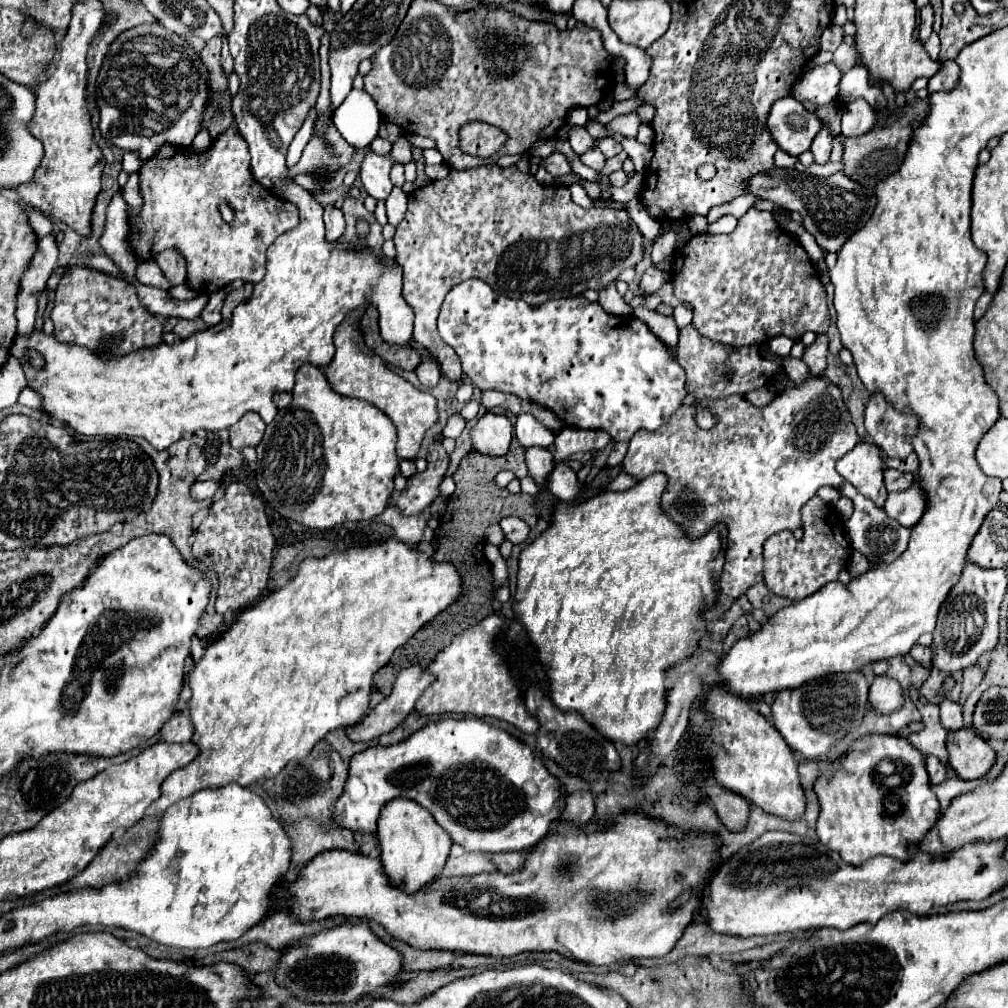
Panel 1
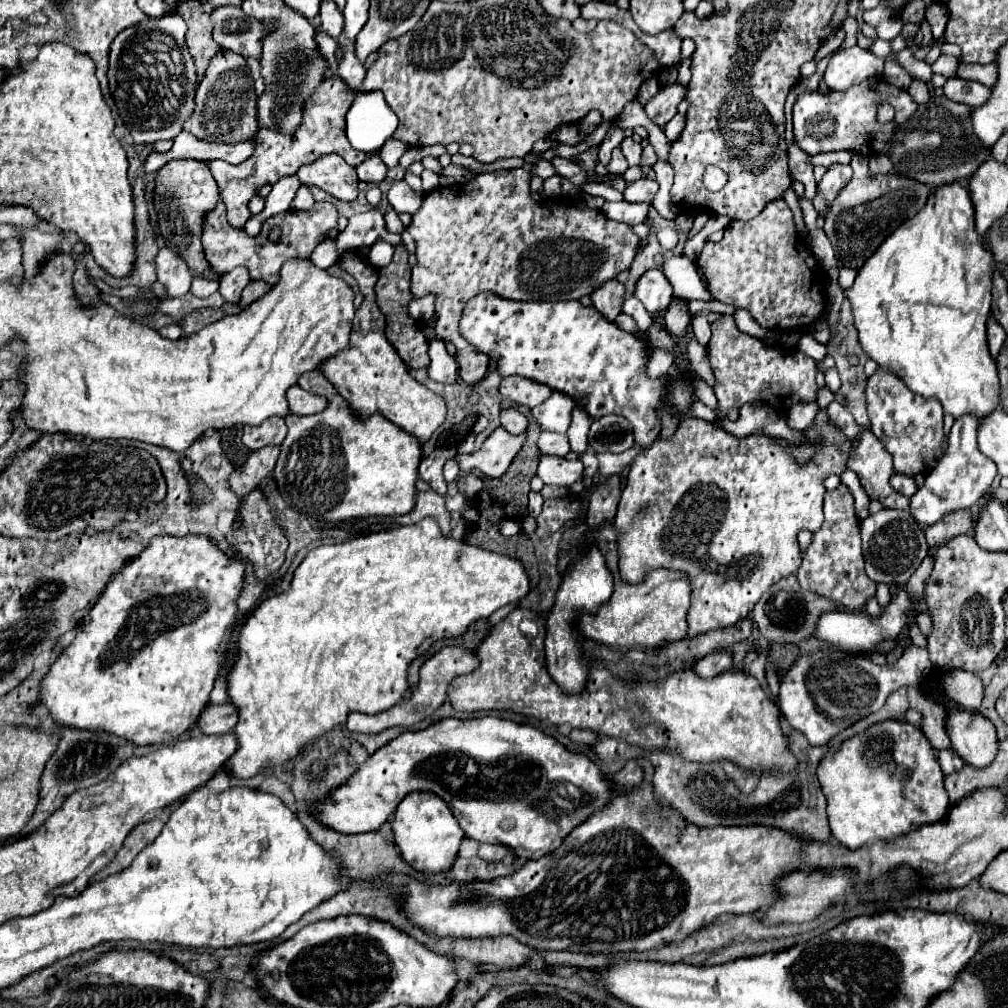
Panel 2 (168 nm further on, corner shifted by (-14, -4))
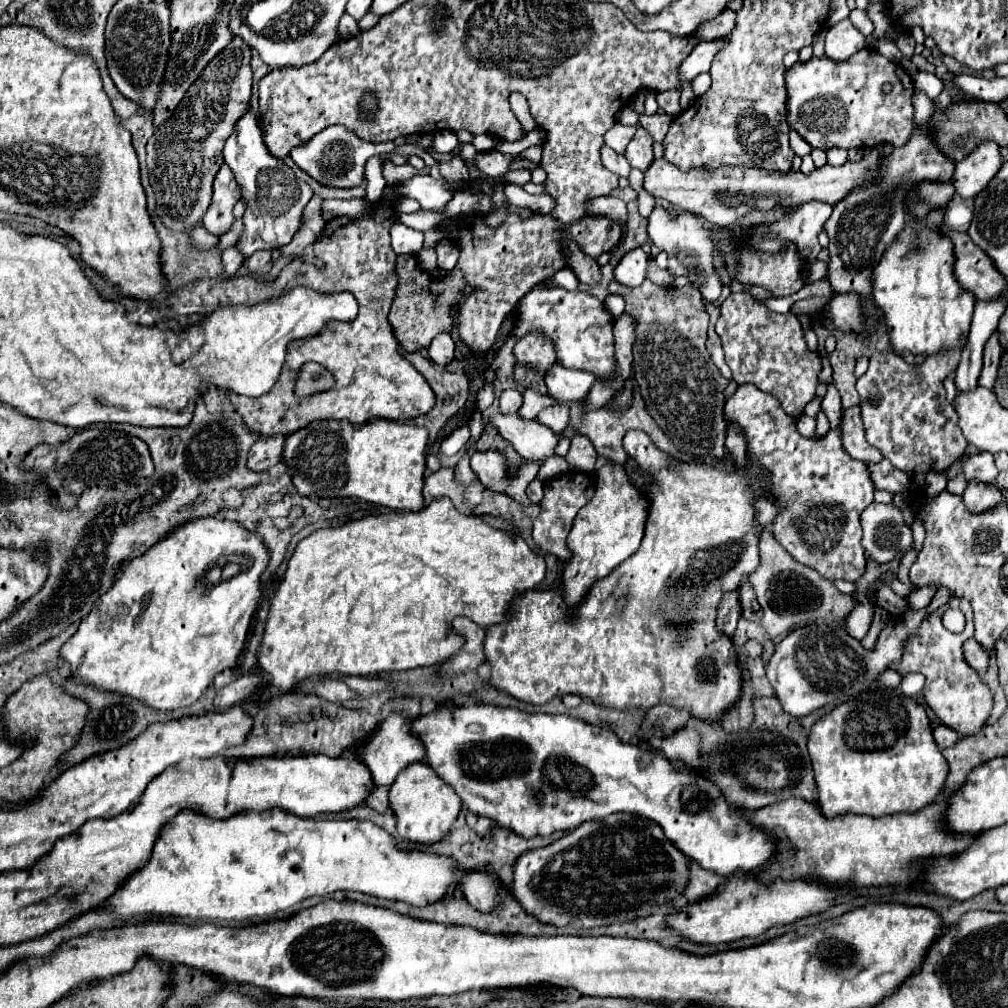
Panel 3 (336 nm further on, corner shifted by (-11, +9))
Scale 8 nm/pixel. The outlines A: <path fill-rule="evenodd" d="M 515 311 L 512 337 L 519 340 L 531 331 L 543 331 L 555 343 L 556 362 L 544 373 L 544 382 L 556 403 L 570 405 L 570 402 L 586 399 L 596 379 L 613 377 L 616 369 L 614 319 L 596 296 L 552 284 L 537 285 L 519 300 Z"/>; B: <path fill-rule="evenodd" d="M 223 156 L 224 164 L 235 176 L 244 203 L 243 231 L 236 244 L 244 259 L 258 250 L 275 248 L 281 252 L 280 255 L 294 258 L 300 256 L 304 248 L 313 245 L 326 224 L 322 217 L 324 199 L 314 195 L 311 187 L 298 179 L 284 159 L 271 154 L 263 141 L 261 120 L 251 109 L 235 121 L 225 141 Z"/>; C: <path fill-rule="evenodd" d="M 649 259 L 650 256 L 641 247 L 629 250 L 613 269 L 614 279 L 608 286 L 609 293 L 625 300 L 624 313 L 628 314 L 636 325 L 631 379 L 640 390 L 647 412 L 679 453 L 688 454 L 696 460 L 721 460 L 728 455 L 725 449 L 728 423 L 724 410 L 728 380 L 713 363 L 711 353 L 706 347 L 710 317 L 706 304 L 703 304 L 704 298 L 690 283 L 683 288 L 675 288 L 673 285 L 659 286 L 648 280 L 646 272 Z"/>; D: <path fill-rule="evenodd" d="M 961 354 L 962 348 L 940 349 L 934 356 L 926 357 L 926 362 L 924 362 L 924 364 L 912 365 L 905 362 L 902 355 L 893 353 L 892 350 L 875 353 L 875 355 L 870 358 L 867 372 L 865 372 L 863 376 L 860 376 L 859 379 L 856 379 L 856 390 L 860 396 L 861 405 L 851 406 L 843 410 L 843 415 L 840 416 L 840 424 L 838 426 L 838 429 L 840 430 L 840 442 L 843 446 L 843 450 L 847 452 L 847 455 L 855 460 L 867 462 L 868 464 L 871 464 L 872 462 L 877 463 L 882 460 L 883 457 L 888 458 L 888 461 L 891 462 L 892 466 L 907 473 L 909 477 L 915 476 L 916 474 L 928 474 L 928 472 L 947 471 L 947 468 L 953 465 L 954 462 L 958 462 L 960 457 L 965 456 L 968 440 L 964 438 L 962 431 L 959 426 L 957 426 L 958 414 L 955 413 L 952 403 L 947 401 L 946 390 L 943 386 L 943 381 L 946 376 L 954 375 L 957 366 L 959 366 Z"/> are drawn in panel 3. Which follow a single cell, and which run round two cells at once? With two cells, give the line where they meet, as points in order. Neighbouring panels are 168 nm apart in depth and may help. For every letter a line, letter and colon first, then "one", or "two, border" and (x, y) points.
A: two, border (556, 361), (560, 361), (572, 369), (584, 368), (596, 378)
B: two, border (313, 194), (305, 206), (304, 223), (289, 242), (277, 248)
C: two, border (647, 278), (634, 286), (624, 285), (613, 279)
D: two, border (861, 405), (859, 407), (859, 417), (864, 426), (866, 439), (883, 456)

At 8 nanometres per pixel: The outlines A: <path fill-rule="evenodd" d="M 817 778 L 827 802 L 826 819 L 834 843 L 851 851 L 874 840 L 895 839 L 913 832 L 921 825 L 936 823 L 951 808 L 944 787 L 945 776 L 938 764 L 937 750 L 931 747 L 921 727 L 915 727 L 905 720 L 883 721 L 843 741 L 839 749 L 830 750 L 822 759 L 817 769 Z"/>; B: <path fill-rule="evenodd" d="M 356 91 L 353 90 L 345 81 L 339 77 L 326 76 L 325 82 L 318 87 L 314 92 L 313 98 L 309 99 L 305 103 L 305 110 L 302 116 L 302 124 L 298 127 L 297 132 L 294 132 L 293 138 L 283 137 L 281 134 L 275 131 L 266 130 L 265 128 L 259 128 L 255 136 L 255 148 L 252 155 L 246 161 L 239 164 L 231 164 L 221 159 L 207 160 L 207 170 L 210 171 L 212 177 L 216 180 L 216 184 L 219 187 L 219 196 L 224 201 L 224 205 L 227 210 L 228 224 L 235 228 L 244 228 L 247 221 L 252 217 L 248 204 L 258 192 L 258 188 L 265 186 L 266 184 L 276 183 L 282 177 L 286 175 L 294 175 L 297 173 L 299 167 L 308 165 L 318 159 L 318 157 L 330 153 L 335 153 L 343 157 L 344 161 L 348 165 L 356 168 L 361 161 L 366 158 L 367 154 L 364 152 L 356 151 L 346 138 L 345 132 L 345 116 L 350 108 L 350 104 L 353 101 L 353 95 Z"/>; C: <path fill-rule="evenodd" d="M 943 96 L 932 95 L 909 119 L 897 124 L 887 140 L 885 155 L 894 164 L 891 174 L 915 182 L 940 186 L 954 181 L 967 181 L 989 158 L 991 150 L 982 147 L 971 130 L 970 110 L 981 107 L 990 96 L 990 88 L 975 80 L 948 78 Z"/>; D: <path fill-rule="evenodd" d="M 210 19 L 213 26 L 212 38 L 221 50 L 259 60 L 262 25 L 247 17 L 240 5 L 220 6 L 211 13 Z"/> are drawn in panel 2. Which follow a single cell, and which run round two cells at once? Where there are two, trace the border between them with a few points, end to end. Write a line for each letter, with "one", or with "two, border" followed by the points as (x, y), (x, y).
A: one
B: one
C: two, border (942, 96), (956, 102), (962, 102), (970, 108)
D: one

